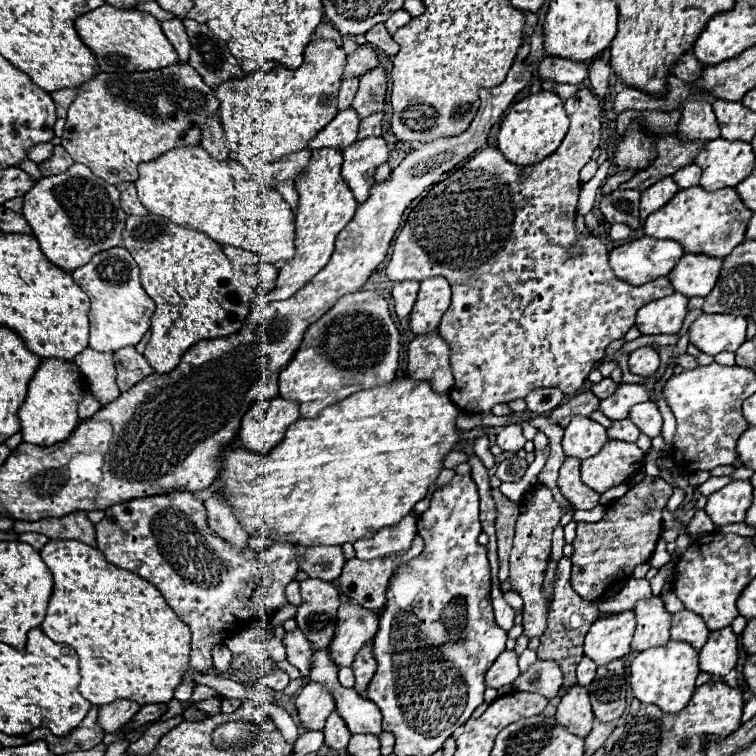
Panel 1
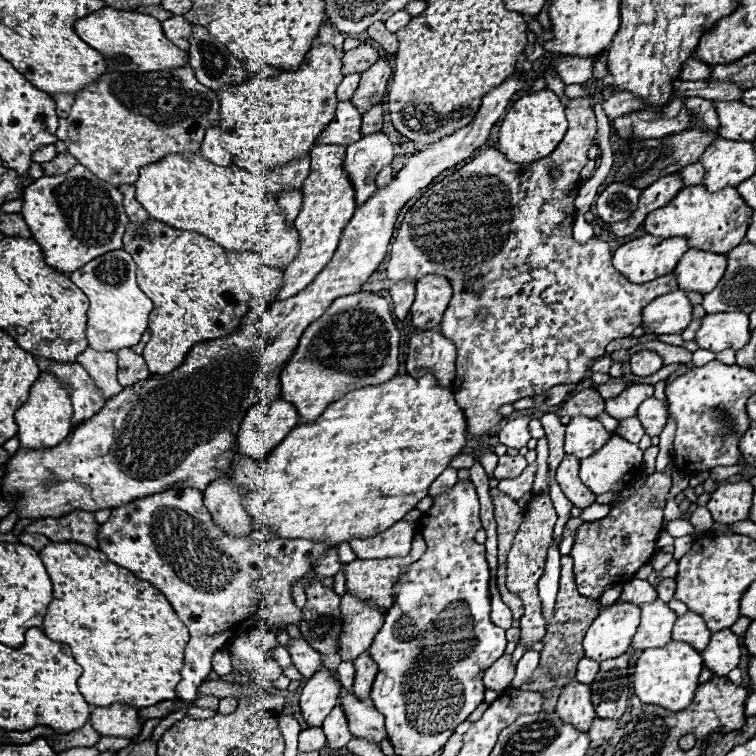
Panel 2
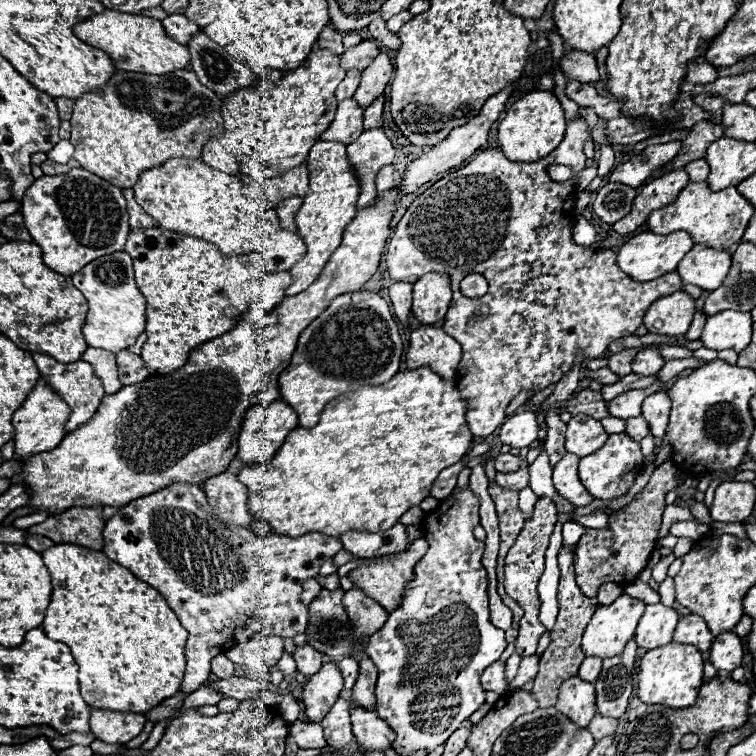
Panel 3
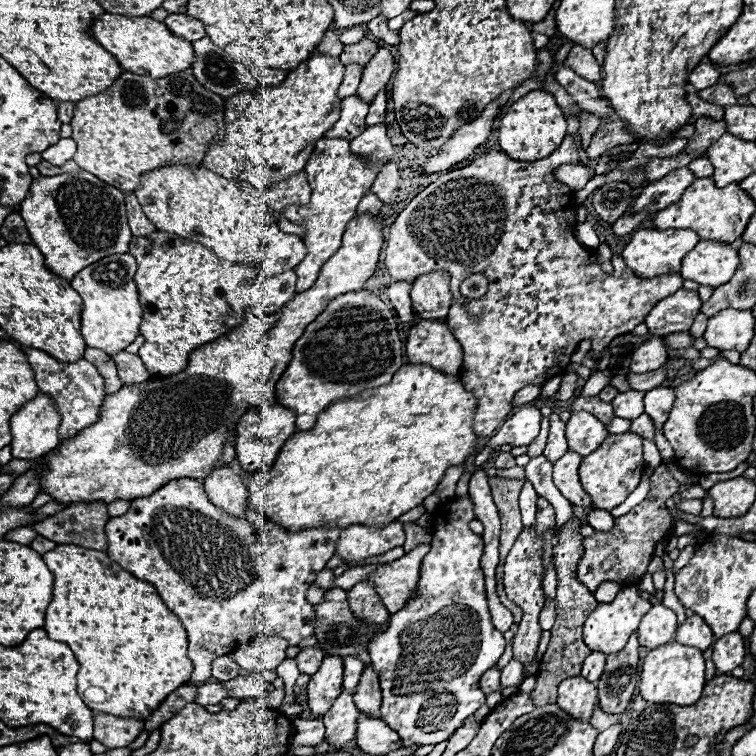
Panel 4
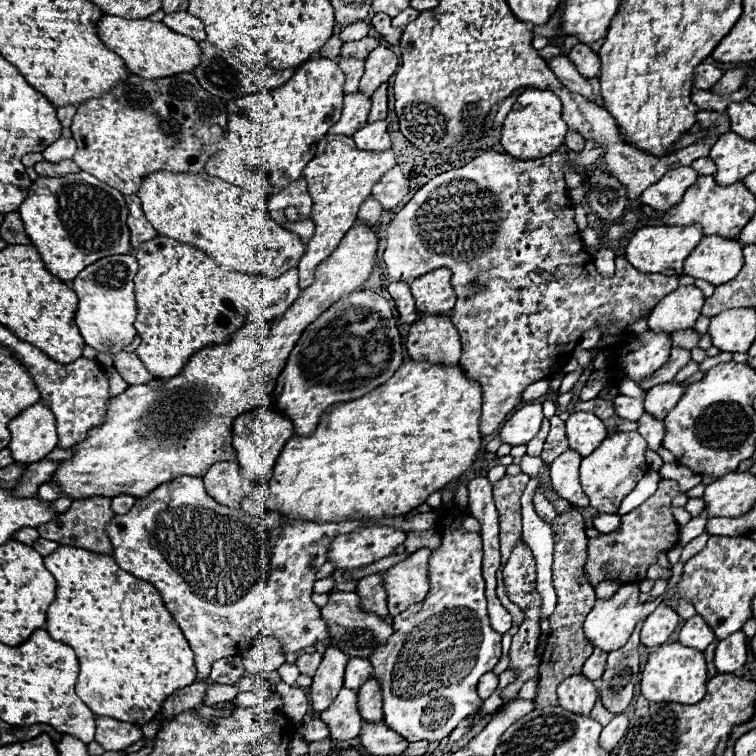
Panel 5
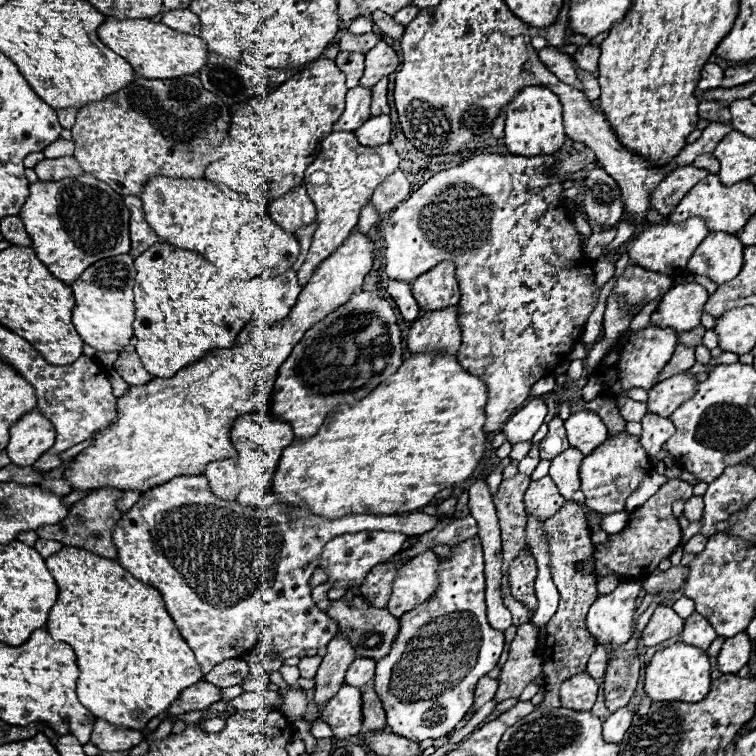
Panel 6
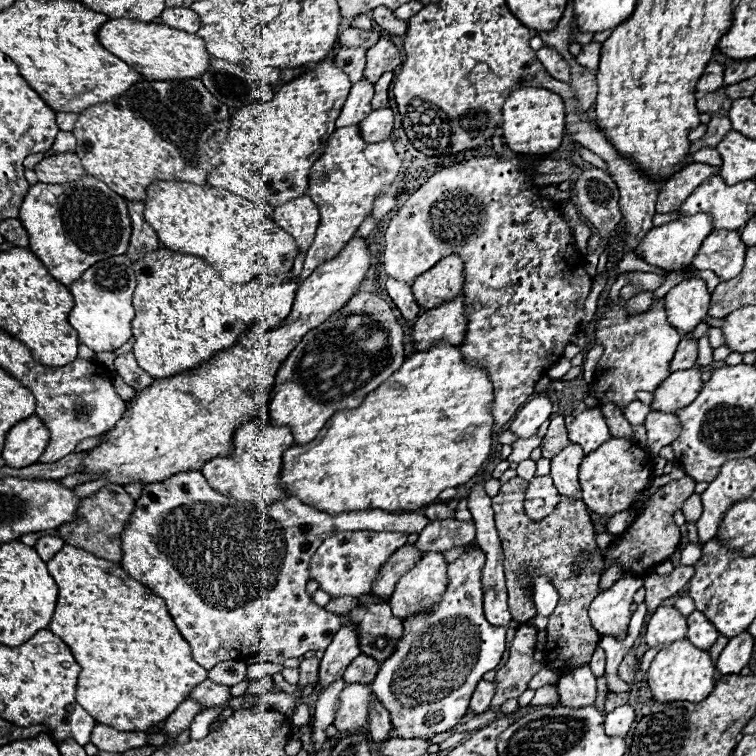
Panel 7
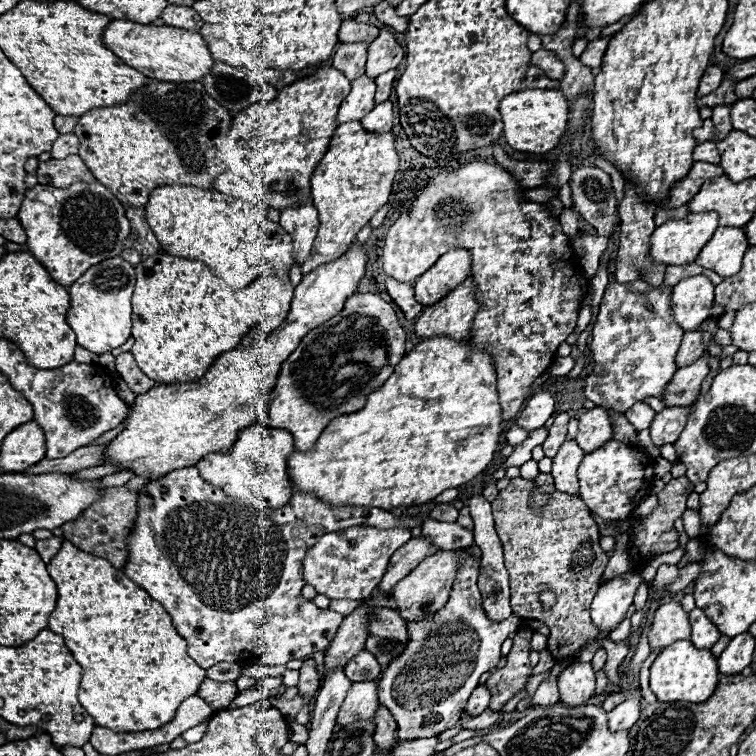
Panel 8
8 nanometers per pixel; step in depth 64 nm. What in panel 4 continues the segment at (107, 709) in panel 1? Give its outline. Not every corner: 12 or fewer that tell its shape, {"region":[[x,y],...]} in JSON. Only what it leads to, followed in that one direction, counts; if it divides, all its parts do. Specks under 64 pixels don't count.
{"region":[[94,714],[94,740],[126,748],[144,720]]}

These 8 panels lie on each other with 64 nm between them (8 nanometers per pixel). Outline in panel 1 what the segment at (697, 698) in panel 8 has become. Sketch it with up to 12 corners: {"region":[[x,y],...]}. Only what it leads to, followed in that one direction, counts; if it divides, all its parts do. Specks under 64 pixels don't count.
{"region":[[642,650],[630,686],[642,704],[678,712],[690,702],[698,650]]}

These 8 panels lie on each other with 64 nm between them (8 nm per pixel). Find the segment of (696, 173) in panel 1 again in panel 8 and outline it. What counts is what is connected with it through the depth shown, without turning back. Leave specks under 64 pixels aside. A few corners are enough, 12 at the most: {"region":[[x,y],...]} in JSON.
{"region":[[706,140],[694,148],[696,162],[720,164],[716,142]]}

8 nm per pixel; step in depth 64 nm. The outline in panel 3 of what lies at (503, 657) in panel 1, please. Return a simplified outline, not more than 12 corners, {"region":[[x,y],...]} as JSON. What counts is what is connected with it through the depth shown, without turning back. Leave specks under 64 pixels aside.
{"region":[[500,660],[484,670],[482,688],[504,694],[504,664]]}

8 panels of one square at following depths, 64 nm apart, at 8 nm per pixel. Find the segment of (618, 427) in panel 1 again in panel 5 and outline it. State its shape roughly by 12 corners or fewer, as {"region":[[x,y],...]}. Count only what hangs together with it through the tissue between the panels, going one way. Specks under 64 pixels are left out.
{"region":[[644,414],[638,432],[650,450],[658,450],[666,436],[662,420]]}

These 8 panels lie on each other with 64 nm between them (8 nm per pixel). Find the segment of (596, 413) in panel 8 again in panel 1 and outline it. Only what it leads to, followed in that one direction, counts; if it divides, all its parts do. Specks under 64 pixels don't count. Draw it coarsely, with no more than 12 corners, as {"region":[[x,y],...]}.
{"region":[[574,416],[562,446],[584,460],[598,454],[608,434],[590,418]]}

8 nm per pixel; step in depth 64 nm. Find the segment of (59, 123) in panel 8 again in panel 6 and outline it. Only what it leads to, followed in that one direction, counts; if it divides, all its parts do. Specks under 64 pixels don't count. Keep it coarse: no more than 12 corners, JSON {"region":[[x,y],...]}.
{"region":[[76,108],[58,110],[60,126],[70,130],[76,120]]}

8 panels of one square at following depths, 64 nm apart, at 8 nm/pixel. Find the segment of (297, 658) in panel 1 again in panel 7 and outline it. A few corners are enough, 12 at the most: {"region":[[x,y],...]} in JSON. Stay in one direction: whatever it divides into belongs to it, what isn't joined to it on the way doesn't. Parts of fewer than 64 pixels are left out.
{"region":[[318,658],[300,662],[300,688],[318,684]]}

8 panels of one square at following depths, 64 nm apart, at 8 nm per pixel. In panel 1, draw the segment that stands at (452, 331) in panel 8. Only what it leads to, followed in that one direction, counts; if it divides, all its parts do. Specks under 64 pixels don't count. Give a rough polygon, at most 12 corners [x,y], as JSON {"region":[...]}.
{"region":[[436,334],[408,346],[408,376],[452,388],[450,348]]}

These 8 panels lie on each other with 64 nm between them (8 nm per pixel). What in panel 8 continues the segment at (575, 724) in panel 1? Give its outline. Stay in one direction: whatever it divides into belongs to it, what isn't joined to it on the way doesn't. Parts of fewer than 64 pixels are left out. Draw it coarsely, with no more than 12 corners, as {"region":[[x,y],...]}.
{"region":[[576,662],[558,676],[564,704],[594,696],[590,662]]}

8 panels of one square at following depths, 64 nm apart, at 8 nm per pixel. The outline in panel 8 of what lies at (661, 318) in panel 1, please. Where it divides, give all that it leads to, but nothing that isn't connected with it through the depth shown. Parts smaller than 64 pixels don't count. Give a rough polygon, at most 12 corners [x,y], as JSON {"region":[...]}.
{"region":[[688,276],[672,290],[674,320],[686,330],[710,318],[714,284]]}

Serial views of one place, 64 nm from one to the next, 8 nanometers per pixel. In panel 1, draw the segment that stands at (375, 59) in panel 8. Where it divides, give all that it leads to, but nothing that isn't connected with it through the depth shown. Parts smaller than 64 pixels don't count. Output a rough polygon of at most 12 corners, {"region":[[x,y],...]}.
{"region":[[376,66],[360,78],[352,108],[360,118],[384,110],[386,70]]}

